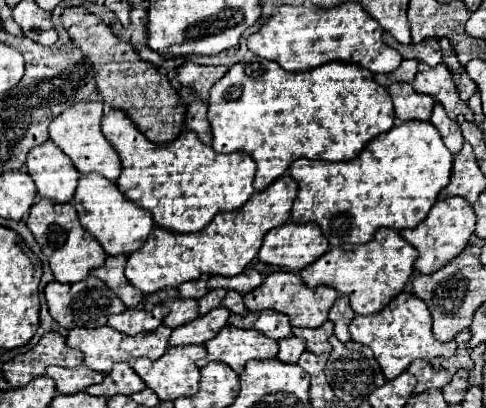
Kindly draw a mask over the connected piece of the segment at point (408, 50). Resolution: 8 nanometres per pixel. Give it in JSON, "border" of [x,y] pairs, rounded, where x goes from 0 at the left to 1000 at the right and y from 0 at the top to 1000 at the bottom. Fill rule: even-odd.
{"border":[[[790,81],[790,105],[811,115],[815,125],[823,125],[823,135],[831,145],[856,145],[856,150],[868,150],[868,154],[881,154],[885,164],[897,164],[901,150],[909,150],[909,125],[905,125],[905,110],[901,110],[901,96],[872,96],[868,105],[840,105],[840,110],[827,110],[819,105],[807,86]]]}

